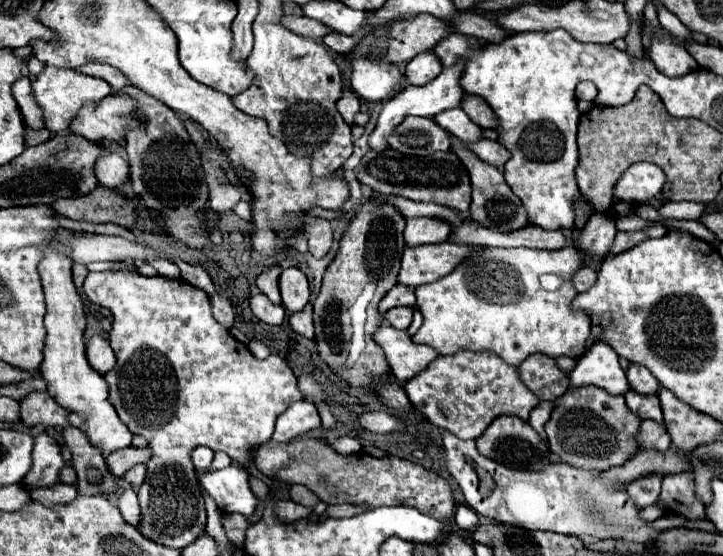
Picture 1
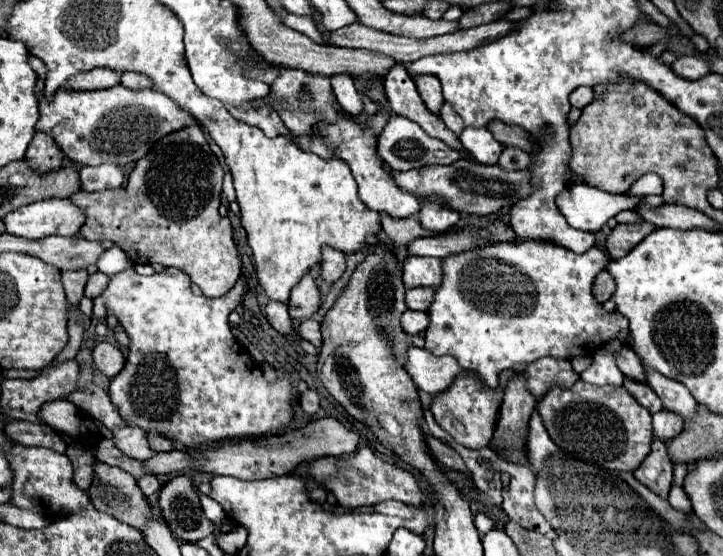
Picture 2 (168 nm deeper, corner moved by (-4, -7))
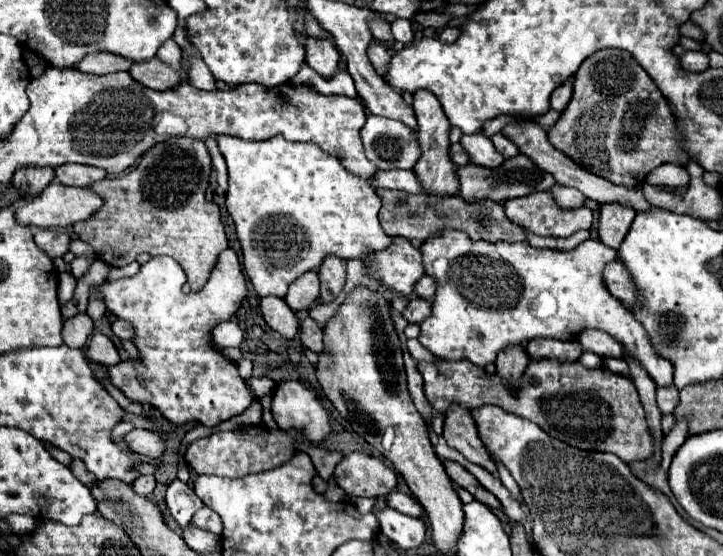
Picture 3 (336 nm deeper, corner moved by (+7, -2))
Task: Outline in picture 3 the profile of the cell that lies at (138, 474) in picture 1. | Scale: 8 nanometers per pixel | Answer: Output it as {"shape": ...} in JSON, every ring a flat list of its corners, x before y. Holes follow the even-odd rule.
{"shape":[[141,475,135,483,133,483,133,489,139,493,139,495,151,495,153,489,155,489,155,477,153,475]]}

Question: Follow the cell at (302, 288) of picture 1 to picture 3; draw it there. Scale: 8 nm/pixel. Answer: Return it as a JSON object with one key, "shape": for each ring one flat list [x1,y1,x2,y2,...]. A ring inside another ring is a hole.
{"shape":[[309,271,289,285,285,301,293,311,301,311,309,309,317,301,317,297,319,297,319,275,315,271]]}

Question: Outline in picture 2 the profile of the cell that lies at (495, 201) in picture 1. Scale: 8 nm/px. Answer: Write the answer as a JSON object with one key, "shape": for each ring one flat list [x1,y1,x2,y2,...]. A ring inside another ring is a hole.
{"shape":[[396,64,384,76,384,92,386,92,386,98,390,102,390,108,398,116,414,120,432,138,442,140,446,146,452,146,454,150,460,150,466,160,472,160,472,156,468,154,468,150,464,150,464,146,460,146,458,136,452,134,452,130,448,130,444,126,444,122,424,106,418,90,416,90,416,84,414,84,412,76,408,74,408,70,402,64]]}

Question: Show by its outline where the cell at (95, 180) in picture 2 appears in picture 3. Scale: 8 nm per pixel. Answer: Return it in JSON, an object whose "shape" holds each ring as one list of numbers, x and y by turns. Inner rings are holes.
{"shape":[[67,163,67,165,57,167,55,175,63,185,77,185,77,187,85,187,85,185,91,185,91,183,107,177,107,173,103,169,87,167,87,165,75,165,75,163]]}

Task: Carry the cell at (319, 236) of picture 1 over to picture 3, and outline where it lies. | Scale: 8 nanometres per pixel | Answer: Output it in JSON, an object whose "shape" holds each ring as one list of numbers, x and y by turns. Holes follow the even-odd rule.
{"shape":[[327,257,319,267,321,279,321,303,331,303,341,293,345,285,345,261,337,257]]}

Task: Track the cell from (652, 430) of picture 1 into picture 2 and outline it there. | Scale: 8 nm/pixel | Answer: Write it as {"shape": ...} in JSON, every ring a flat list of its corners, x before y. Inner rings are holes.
{"shape":[[662,410,652,416,652,434,662,442,670,442,672,438,676,438,676,434,682,432,682,426,684,426,682,418,668,410]]}

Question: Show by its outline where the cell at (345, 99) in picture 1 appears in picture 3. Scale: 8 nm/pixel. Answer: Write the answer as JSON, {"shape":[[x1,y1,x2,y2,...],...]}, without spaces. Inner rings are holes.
{"shape":[[309,37,305,43,305,61,311,69,315,69,323,77,331,77,339,65,339,51,337,47,327,39,315,39]]}

